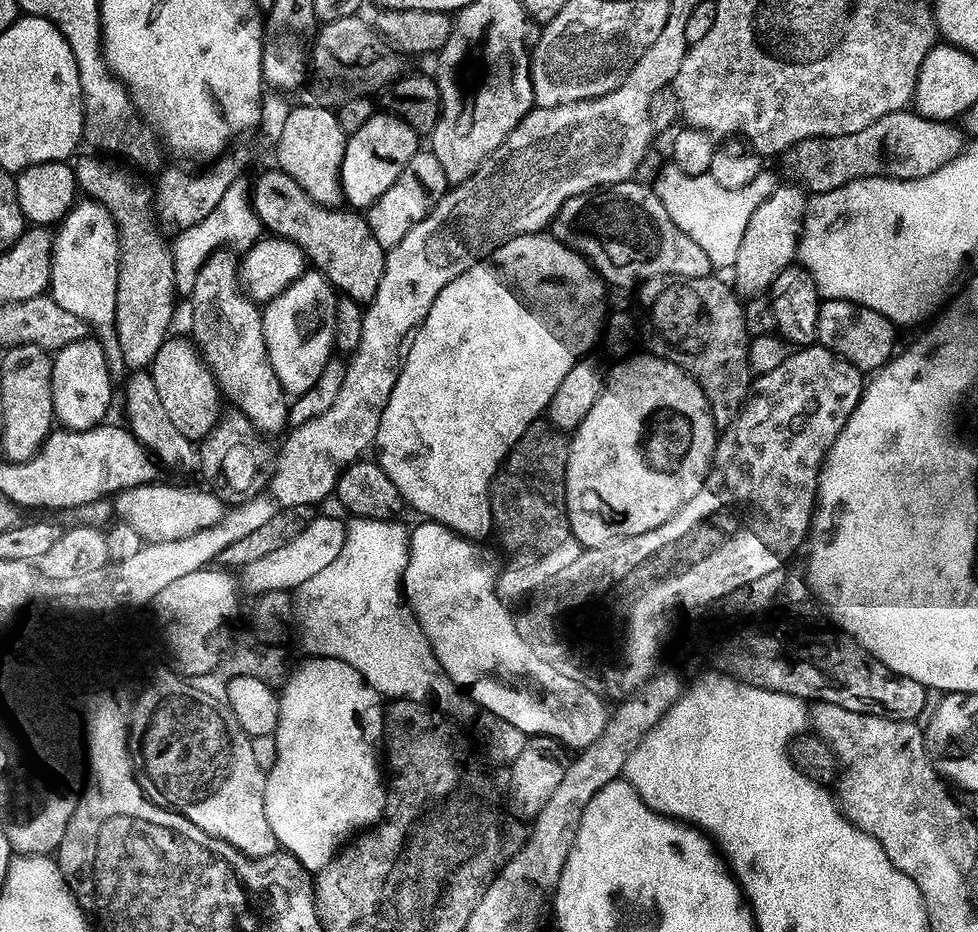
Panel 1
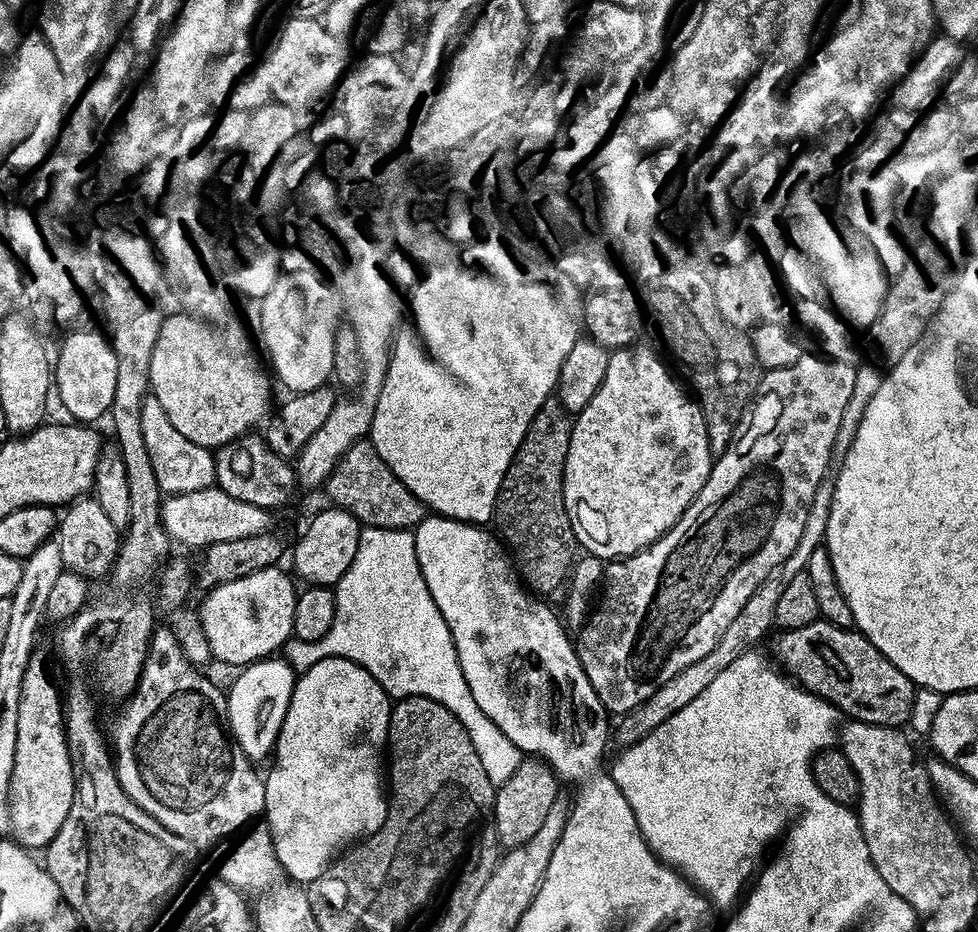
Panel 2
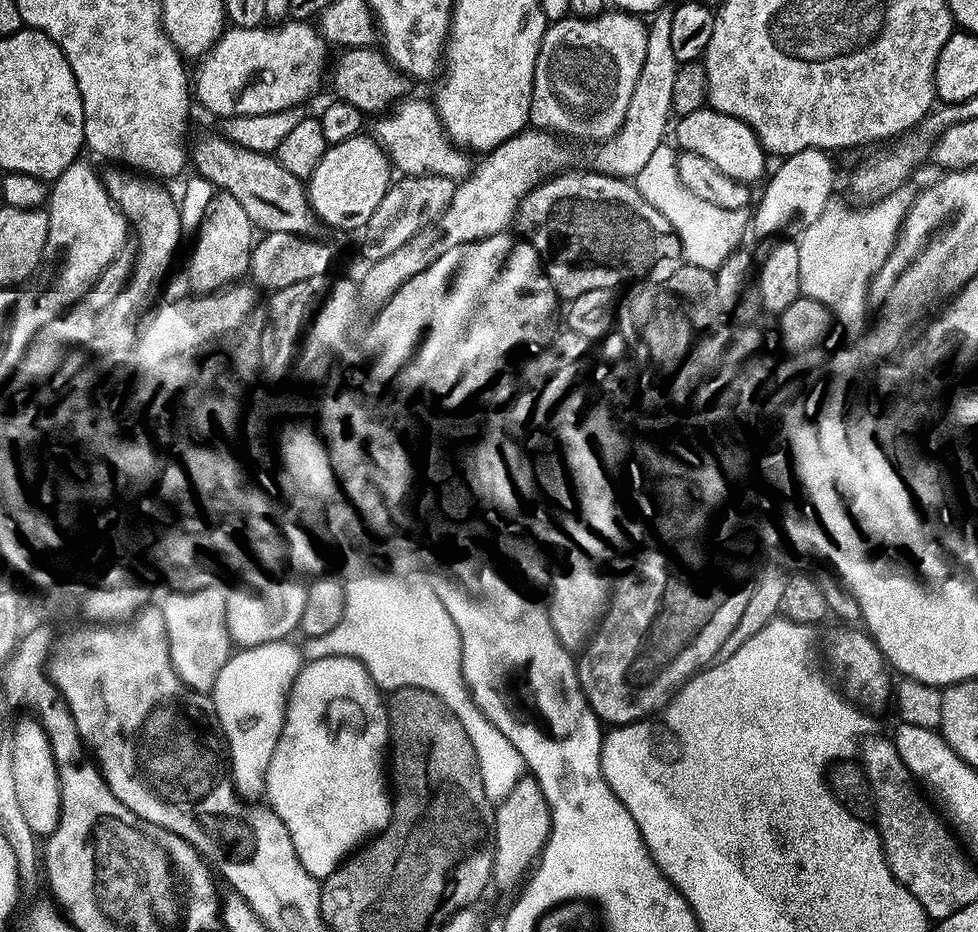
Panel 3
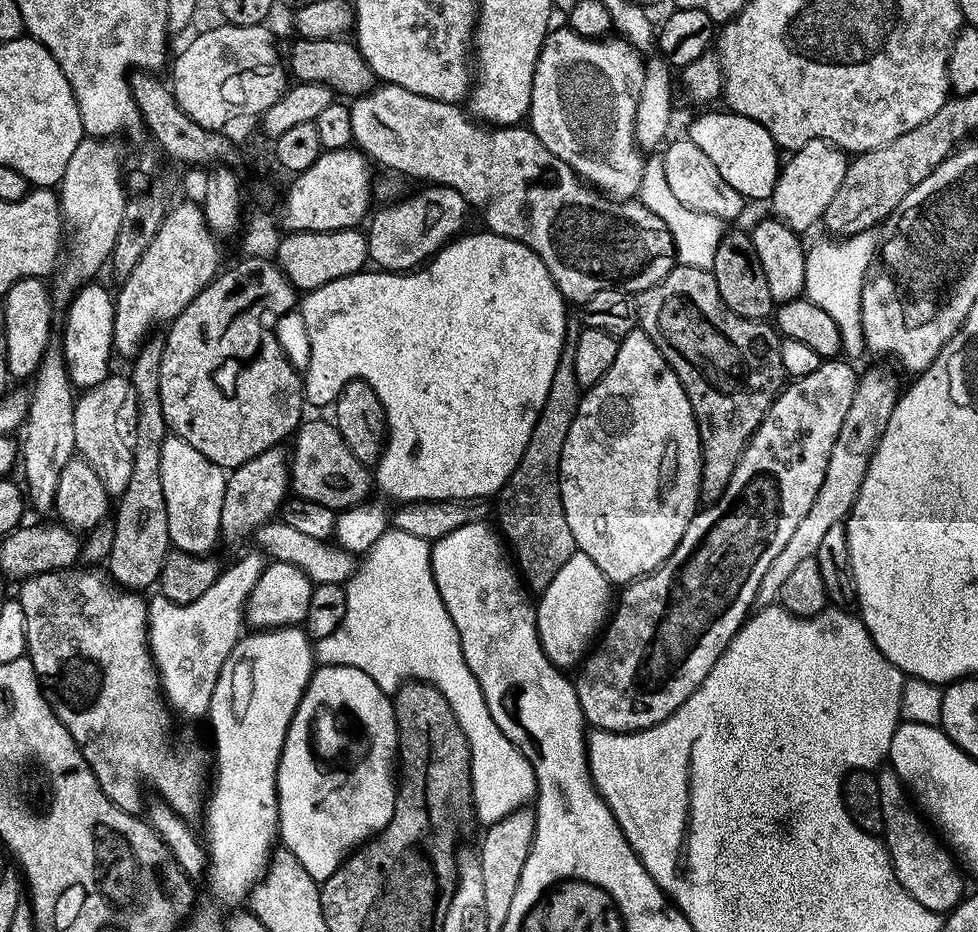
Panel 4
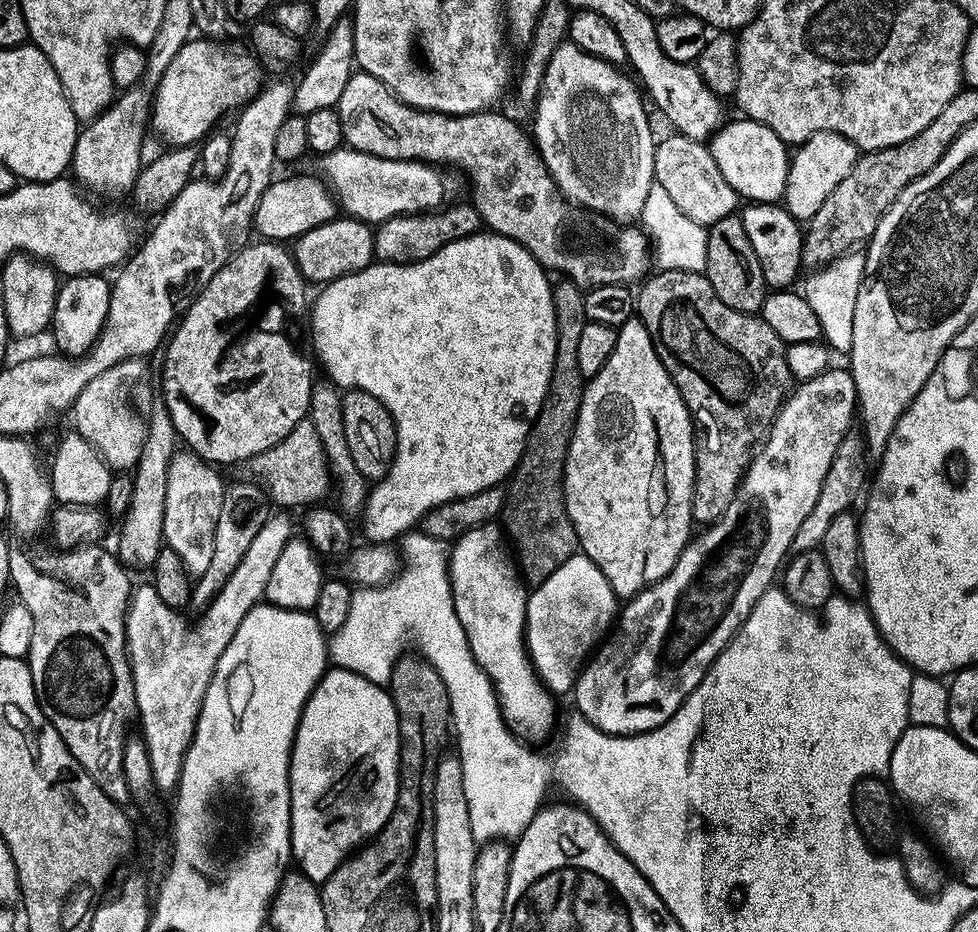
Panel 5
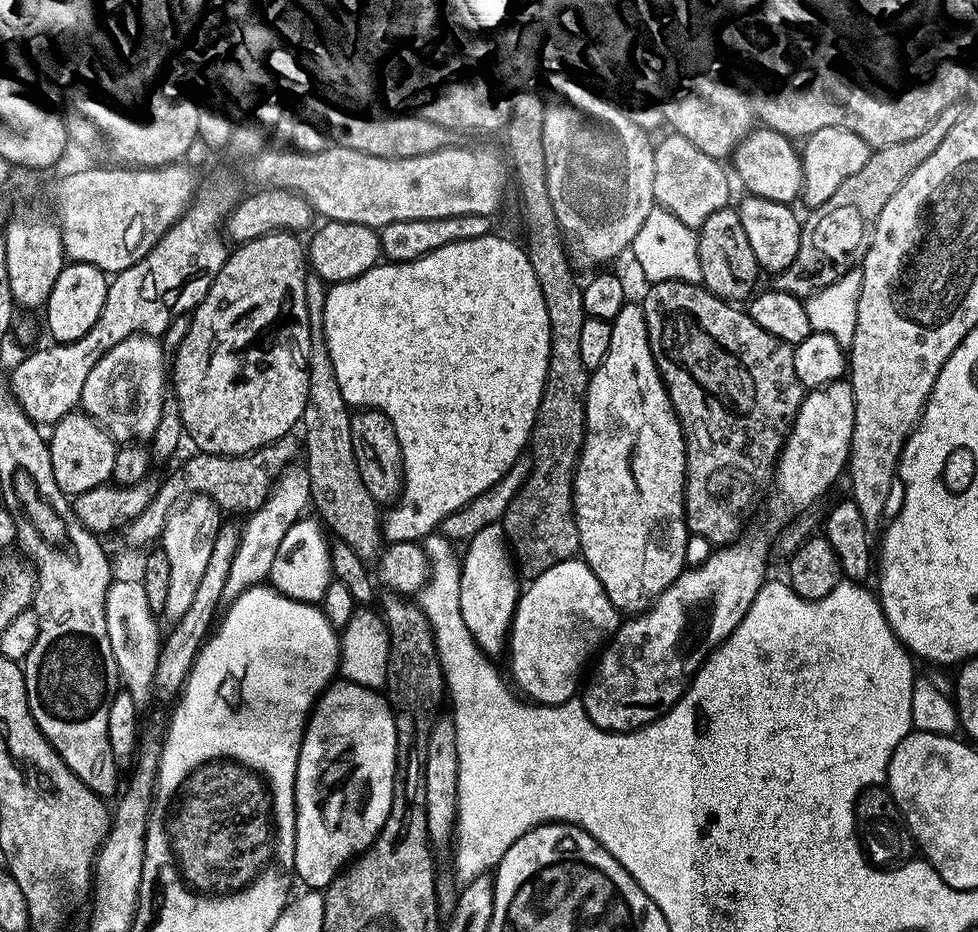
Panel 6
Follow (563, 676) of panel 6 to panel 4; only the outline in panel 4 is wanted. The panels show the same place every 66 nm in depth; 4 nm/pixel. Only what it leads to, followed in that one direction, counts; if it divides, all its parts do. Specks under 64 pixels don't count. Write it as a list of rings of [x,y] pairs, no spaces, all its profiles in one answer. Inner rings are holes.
[[[577,550],[539,593],[540,604],[538,600],[535,605],[538,638],[542,650],[557,668],[575,669],[585,659],[590,645],[597,639],[602,622],[610,616],[608,588],[610,589],[610,581],[604,577],[602,570],[598,570],[598,566],[586,554]]]

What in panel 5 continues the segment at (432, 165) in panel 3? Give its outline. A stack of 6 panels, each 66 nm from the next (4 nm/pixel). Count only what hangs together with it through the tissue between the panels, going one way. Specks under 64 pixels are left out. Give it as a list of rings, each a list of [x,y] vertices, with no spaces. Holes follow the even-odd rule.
[[[362,71],[352,74],[336,109],[343,130],[343,141],[351,148],[387,160],[418,161],[433,166],[460,166],[474,186],[470,200],[483,225],[486,228],[488,226],[487,229],[497,236],[520,242],[545,271],[554,274],[560,272],[559,275],[579,283],[583,282],[582,280],[588,276],[588,271],[594,268],[591,261],[569,259],[557,245],[555,229],[568,208],[567,201],[561,196],[545,162],[537,153],[533,139],[519,123],[512,121],[505,113],[485,110],[472,112],[470,115],[452,116],[410,107],[393,95],[391,88],[386,87],[380,79]]]

